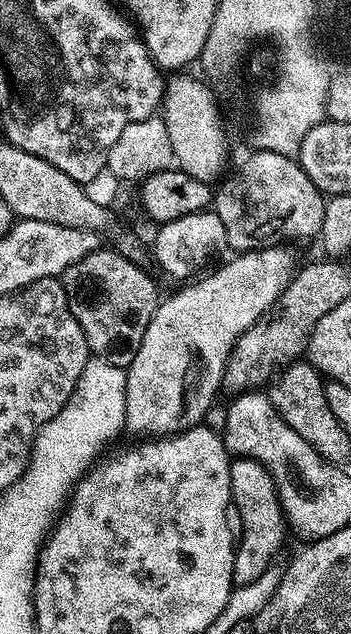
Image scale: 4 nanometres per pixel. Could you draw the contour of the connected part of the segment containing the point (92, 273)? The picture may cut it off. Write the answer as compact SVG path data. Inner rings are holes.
M116 249L89 251L76 265L60 276L72 317L84 329L91 352L97 358L123 369L129 367L140 341L144 341L144 329L152 321L160 302L158 287L142 272L143 268L124 257Z

